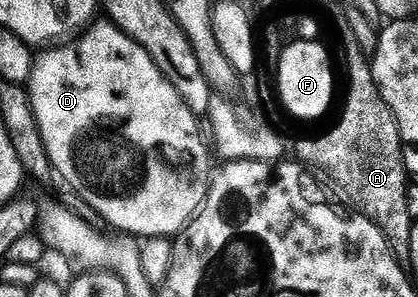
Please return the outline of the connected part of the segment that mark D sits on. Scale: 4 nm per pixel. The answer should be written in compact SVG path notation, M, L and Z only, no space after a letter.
M98 23L92 24L88 31L84 34L86 35L85 39L78 43L77 49L57 49L61 47L53 47L48 51L50 53L45 53L36 58L36 61L33 64L33 78L27 83L27 92L29 95L29 102L33 105L33 118L37 120L37 126L39 131L43 135L43 143L47 147L47 155L51 159L53 166L57 168L64 176L67 178L67 183L71 183L71 187L75 187L75 191L79 196L86 201L89 206L101 216L102 222L107 226L114 225L117 229L122 229L125 233L134 233L135 236L141 237L140 239L148 238L176 238L184 229L189 228L190 223L193 221L193 218L200 213L201 208L205 205L205 201L209 198L209 188L213 184L213 174L215 172L215 164L213 165L213 157L209 154L209 145L205 142L205 137L201 134L201 125L199 122L198 114L192 113L187 107L187 103L179 95L179 91L175 91L173 84L168 81L163 75L163 71L159 71L159 67L155 63L155 59L151 59L151 55L147 55L147 51L139 43L135 43L130 39L129 36L124 33L121 29L117 28L116 25L112 23L104 23L105 25L97 25Z

